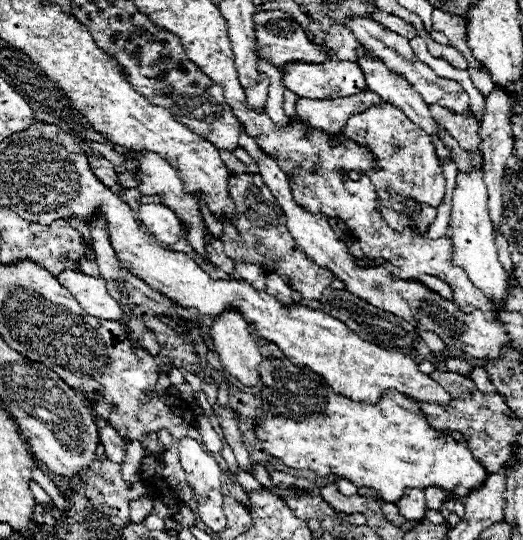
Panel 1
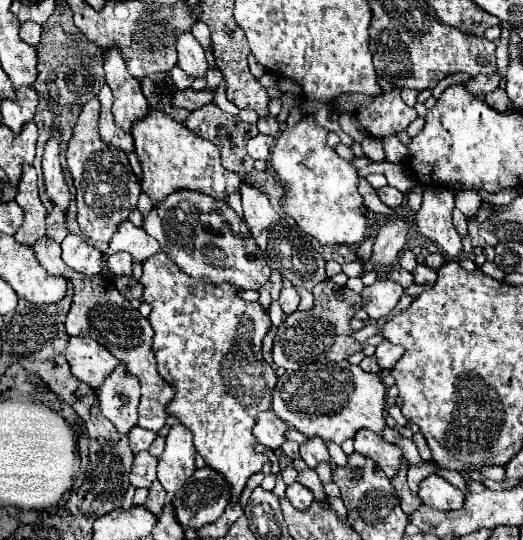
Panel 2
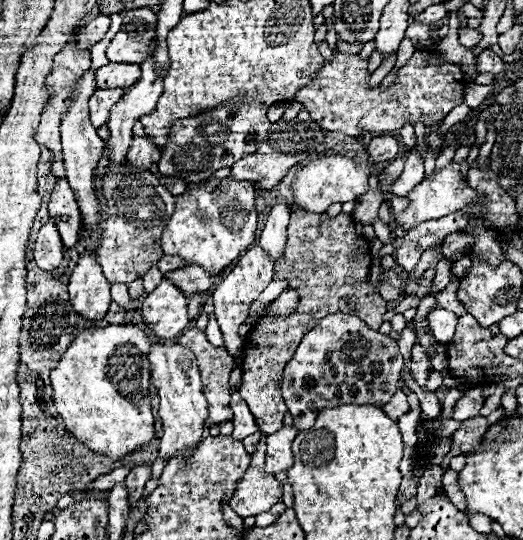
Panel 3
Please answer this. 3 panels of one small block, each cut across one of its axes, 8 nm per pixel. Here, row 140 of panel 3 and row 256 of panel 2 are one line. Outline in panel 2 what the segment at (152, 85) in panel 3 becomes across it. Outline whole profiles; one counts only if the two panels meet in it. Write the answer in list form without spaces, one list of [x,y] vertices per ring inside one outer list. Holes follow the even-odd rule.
[[[118,252],[118,254],[110,254],[106,258],[108,262],[108,268],[112,272],[112,276],[130,276],[132,274],[132,256],[130,254],[124,254],[124,252]]]

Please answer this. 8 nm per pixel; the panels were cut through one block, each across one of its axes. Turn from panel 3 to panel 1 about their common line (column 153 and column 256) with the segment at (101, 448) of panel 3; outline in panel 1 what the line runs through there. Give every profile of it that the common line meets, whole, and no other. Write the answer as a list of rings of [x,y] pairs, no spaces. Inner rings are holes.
[[[262,344],[260,354],[262,366],[258,366],[258,370],[262,382],[262,416],[254,420],[254,434],[262,448],[270,456],[278,458],[284,466],[296,470],[312,470],[318,476],[338,474],[354,482],[358,488],[376,488],[382,494],[384,502],[398,502],[406,488],[440,486],[446,490],[446,494],[456,492],[458,496],[466,496],[484,484],[486,470],[478,466],[470,454],[468,442],[456,442],[448,434],[432,430],[418,402],[410,400],[408,396],[396,390],[386,390],[386,394],[382,394],[380,402],[376,404],[354,402],[350,398],[334,394],[322,376],[292,364],[276,344]]]

